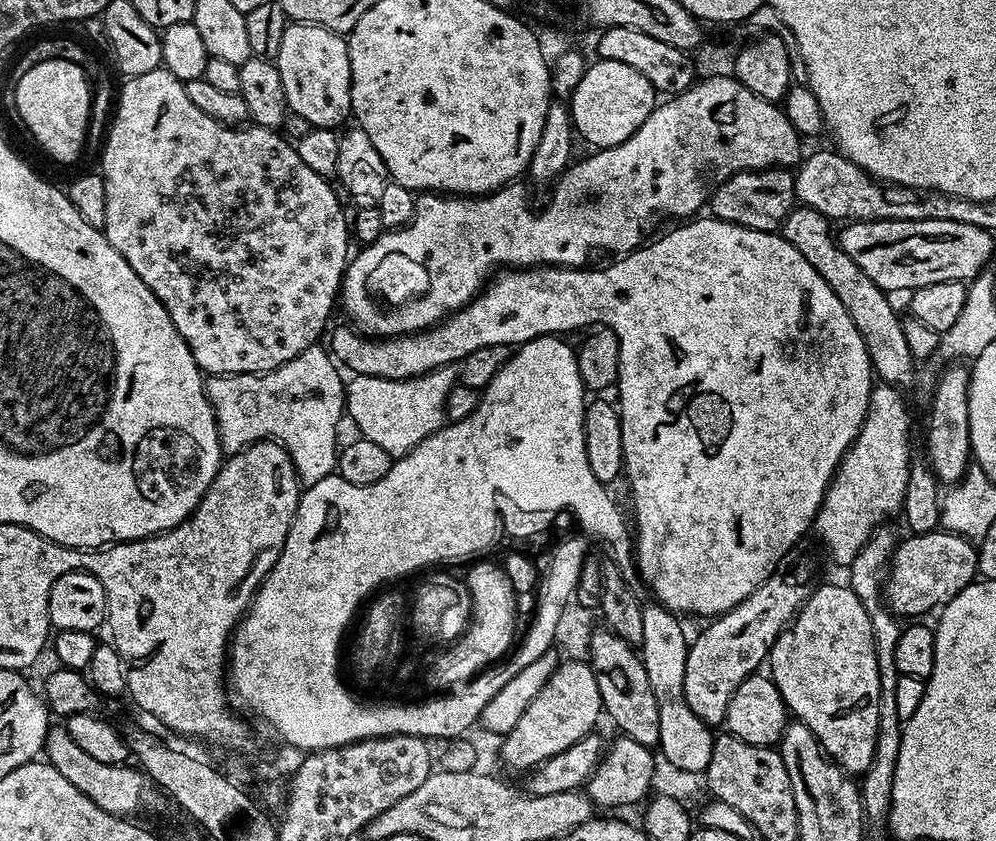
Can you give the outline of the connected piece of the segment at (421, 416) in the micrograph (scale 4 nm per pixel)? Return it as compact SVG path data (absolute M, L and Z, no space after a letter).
M456 364L445 368L436 368L414 378L391 380L373 376L353 375L346 384L346 416L356 423L356 428L363 439L382 446L386 454L393 458L405 456L418 442L444 427L446 417L446 398L452 387L458 383Z

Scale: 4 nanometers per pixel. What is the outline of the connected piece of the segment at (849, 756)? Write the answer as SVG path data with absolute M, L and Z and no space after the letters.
M824 584L813 591L795 619L774 642L767 656L766 668L778 686L789 713L814 730L825 752L845 772L863 774L874 758L874 746L878 738L880 675L868 611L852 593L851 587L841 584Z

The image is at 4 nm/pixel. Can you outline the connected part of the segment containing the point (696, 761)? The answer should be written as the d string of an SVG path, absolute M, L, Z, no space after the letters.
M659 602L644 604L642 616L642 638L640 645L641 660L646 666L646 676L650 688L657 699L659 712L658 750L661 757L684 770L703 773L707 771L710 756L713 754L715 735L711 727L698 718L684 694L684 670L689 648L689 639L675 613Z

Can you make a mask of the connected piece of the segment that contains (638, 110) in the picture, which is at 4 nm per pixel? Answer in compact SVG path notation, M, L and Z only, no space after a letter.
M597 59L595 63L585 67L582 82L578 82L570 97L570 111L575 135L599 150L618 146L635 134L655 110L658 93L650 78L638 74L634 66L626 66L626 62Z

